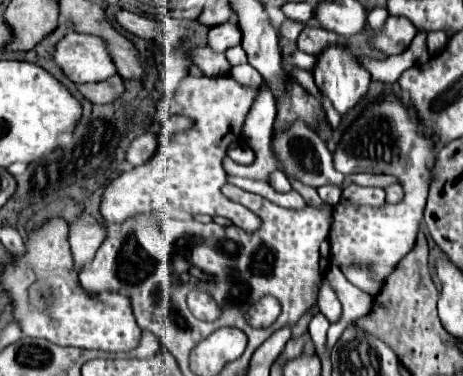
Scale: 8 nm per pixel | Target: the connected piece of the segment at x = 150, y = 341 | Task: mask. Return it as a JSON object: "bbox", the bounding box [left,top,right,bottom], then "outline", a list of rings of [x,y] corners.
{"bbox":[120,333,160,359],"outline":[[[142,333],[142,341],[140,345],[130,351],[130,353],[122,353],[120,357],[128,357],[128,359],[146,359],[146,357],[154,357],[160,351],[160,343],[154,339],[154,335],[150,333]]]}

